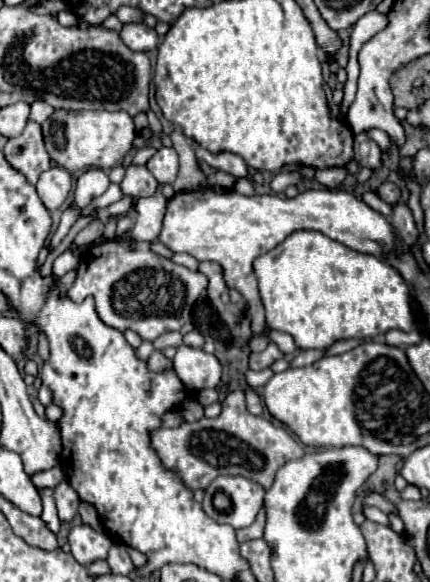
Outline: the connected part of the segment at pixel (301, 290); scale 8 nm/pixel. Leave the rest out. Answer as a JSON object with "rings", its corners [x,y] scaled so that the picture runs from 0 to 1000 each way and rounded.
{"rings":[[[688,397],[647,424],[591,448],[605,510],[619,531],[619,558],[674,572],[698,600],[758,600],[800,582],[884,582],[907,565],[958,569],[953,497],[935,473],[898,448],[833,435],[740,397]]]}

